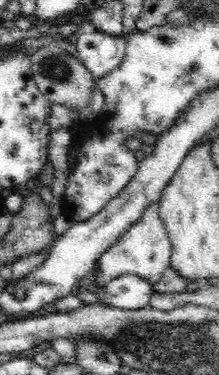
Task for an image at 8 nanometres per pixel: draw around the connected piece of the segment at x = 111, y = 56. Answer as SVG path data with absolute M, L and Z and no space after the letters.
M95 31L81 35L76 47L81 63L97 81L121 64L126 53L126 39Z

